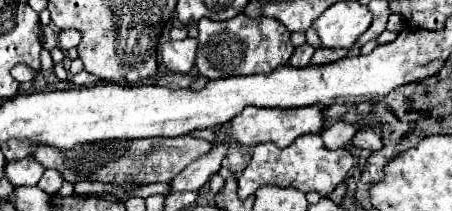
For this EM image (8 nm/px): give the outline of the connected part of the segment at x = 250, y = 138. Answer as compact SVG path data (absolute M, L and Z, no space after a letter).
M305 106L293 110L279 108L245 108L241 116L235 116L229 126L225 126L225 134L245 146L257 146L261 142L273 142L277 148L285 148L295 142L295 138L303 134L321 134L325 130L325 116L321 106Z

